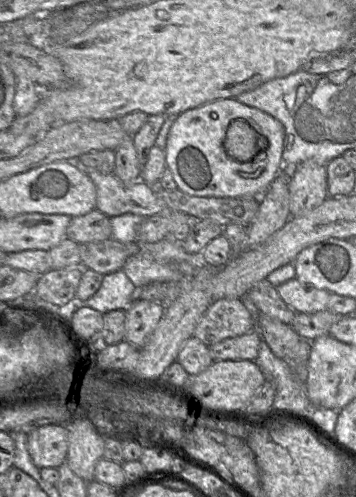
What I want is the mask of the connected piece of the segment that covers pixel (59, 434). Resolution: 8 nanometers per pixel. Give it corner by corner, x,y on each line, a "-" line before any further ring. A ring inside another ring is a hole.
48,424
27,434
28,452
33,463
41,468
58,468
66,462
68,430
66,425

